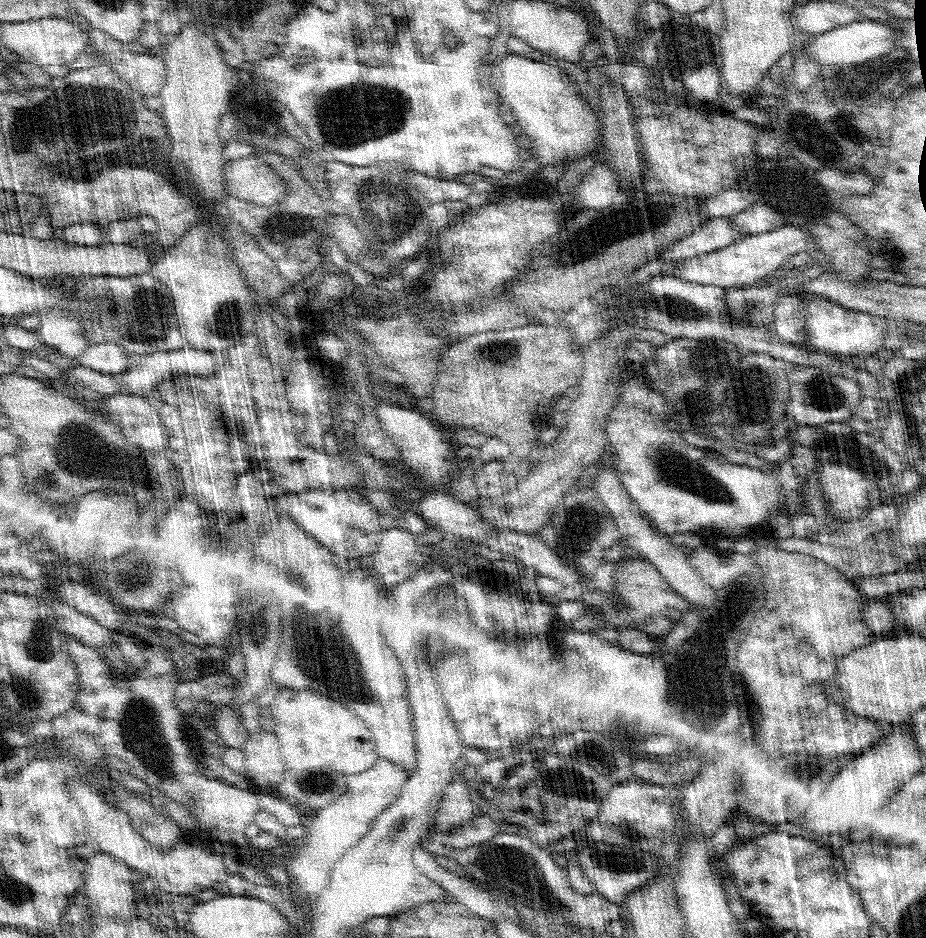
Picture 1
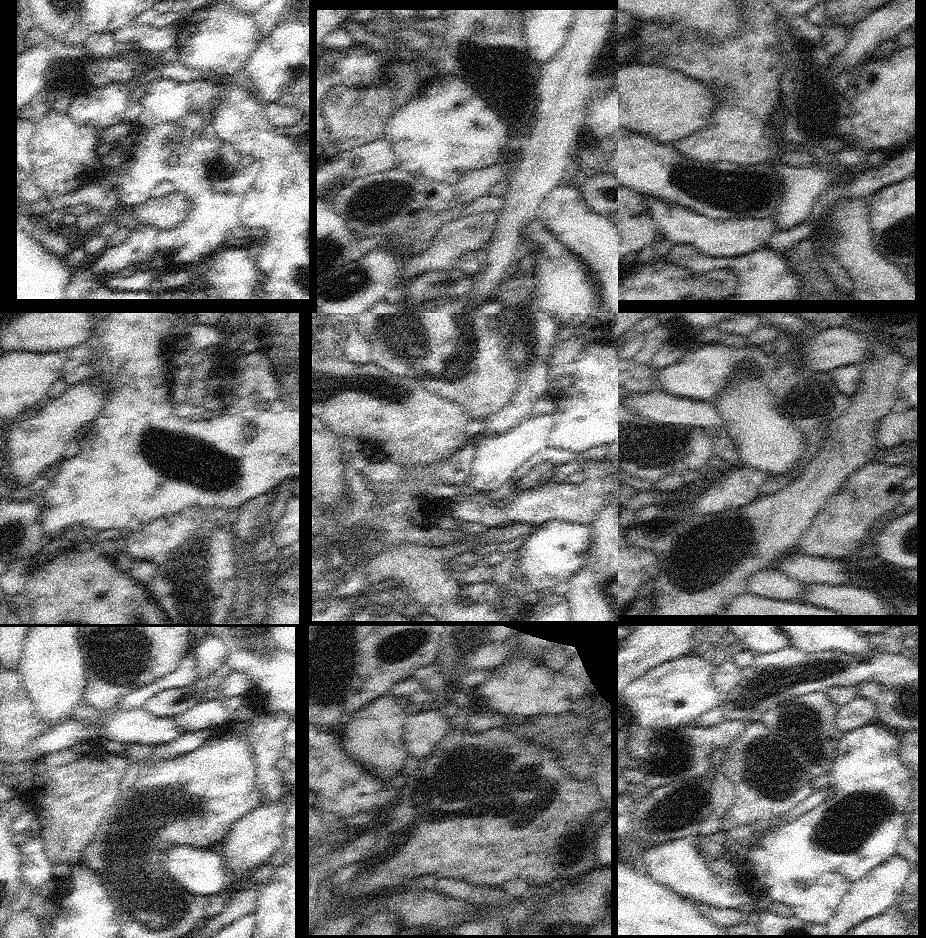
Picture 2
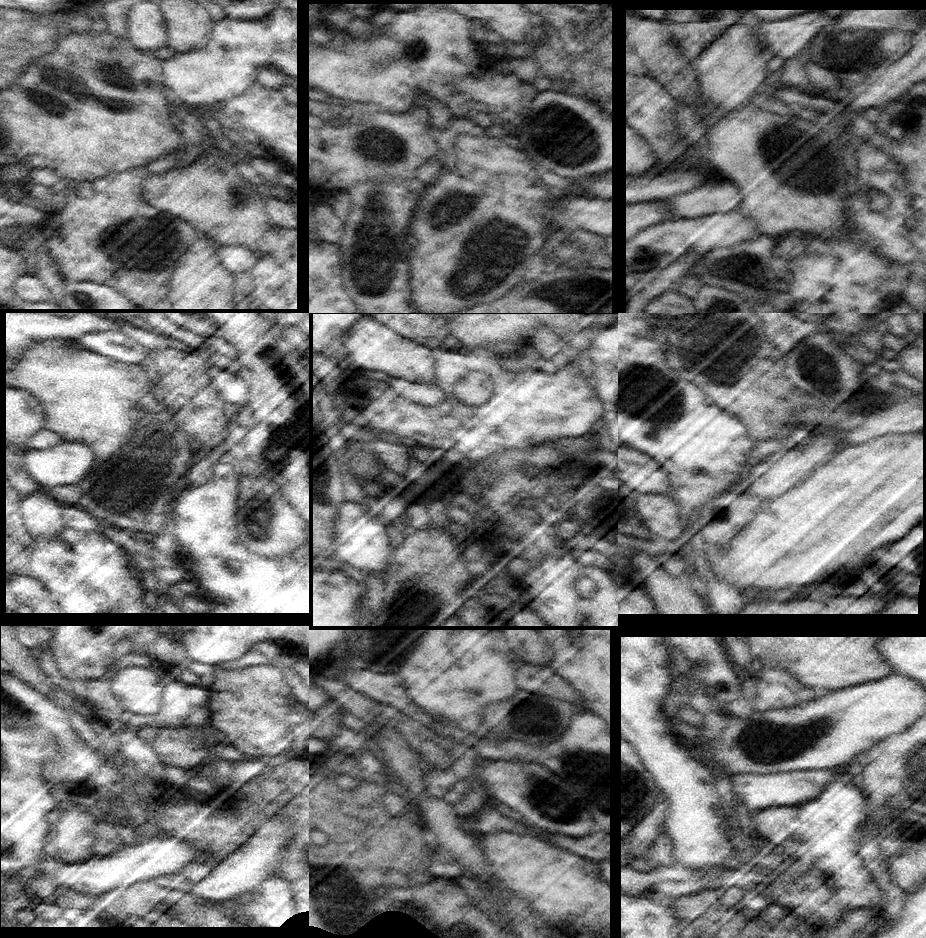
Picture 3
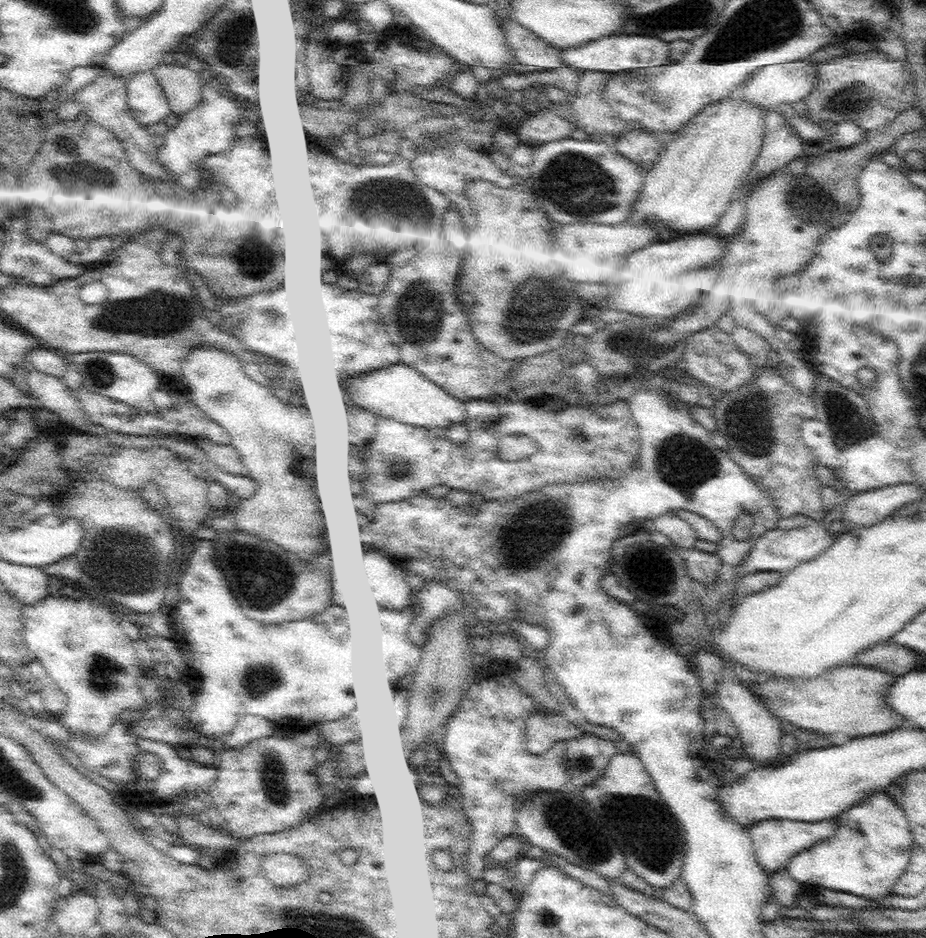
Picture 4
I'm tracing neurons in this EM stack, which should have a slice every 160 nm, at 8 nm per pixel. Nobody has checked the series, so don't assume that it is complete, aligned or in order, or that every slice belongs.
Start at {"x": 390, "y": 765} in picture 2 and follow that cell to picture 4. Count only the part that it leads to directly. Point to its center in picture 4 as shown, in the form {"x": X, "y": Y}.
{"x": 183, "y": 87}

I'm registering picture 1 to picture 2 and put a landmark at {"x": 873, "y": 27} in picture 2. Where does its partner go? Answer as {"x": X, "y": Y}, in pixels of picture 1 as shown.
{"x": 643, "y": 617}

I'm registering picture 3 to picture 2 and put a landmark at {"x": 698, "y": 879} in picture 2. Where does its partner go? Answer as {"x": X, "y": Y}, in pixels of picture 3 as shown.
{"x": 811, "y": 452}

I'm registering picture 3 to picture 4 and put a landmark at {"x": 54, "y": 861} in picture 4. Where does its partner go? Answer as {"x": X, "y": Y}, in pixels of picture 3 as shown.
{"x": 48, "y": 786}

